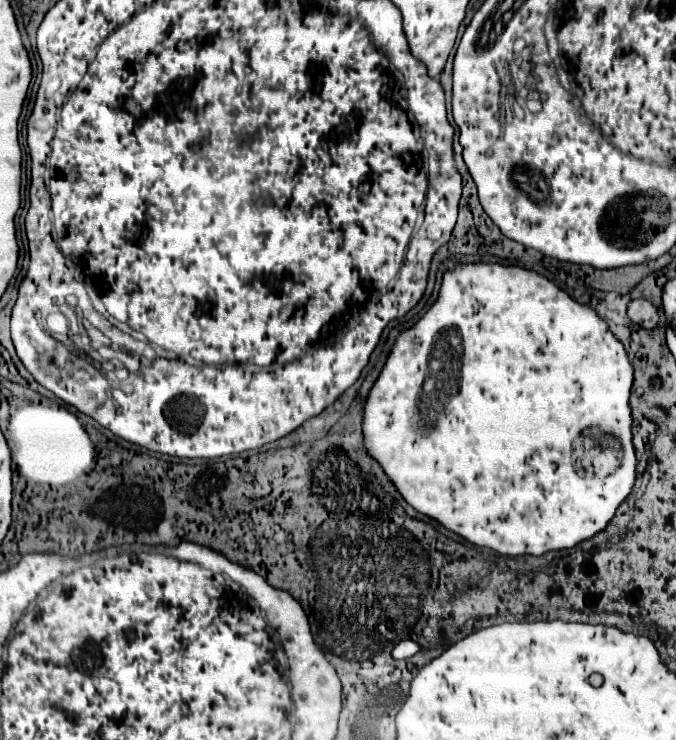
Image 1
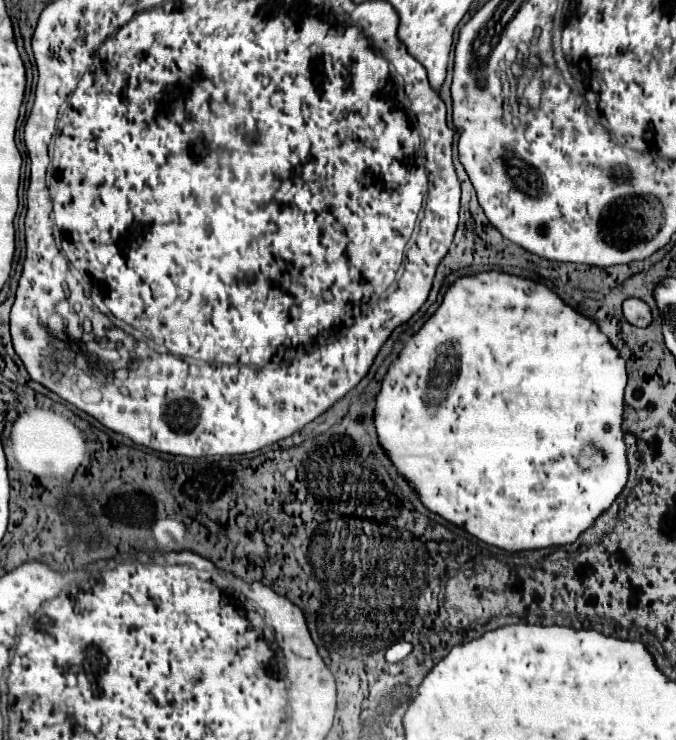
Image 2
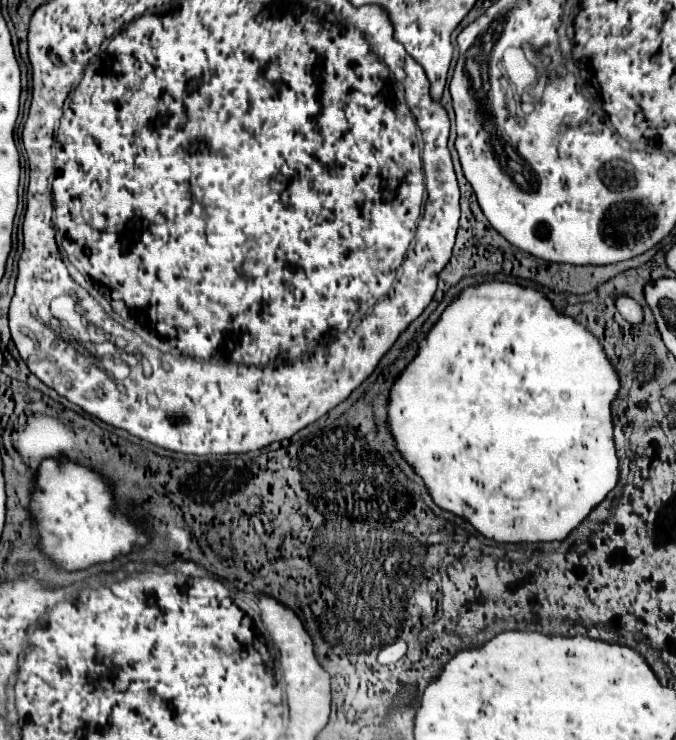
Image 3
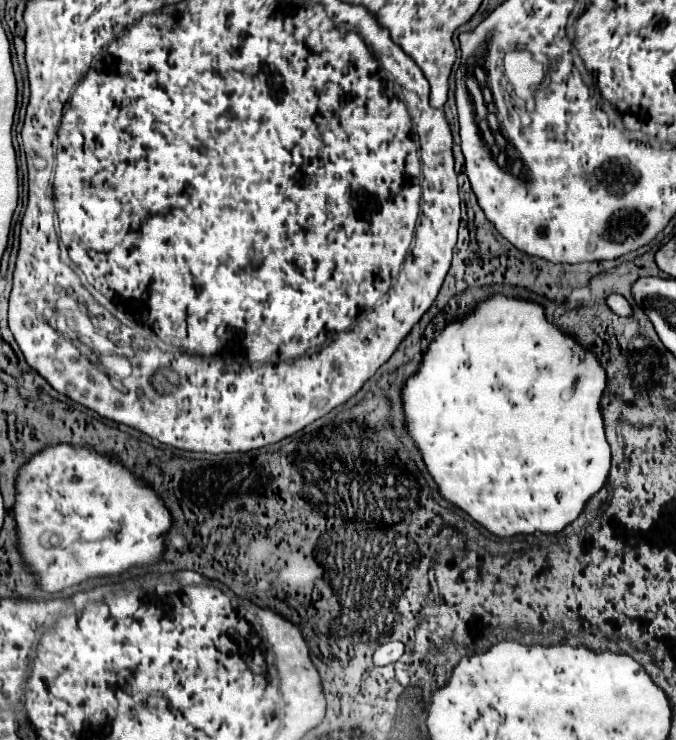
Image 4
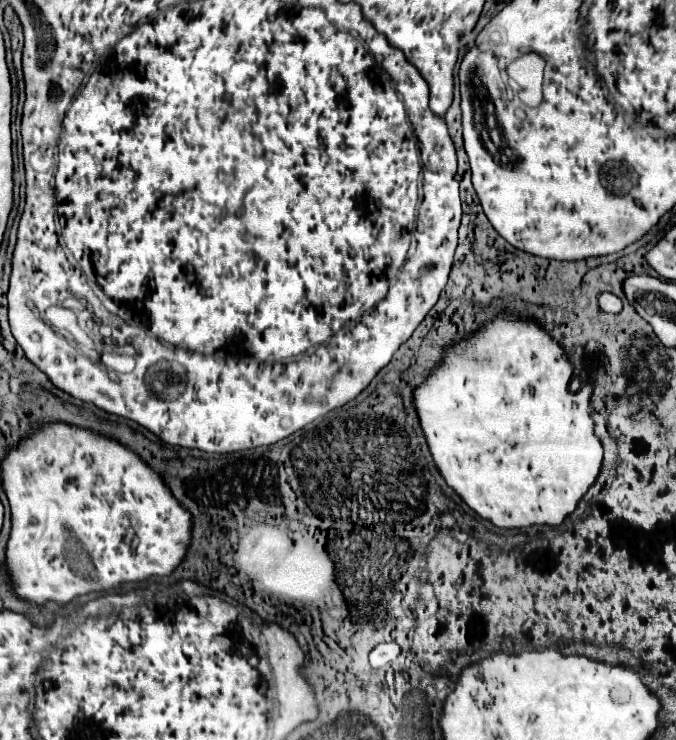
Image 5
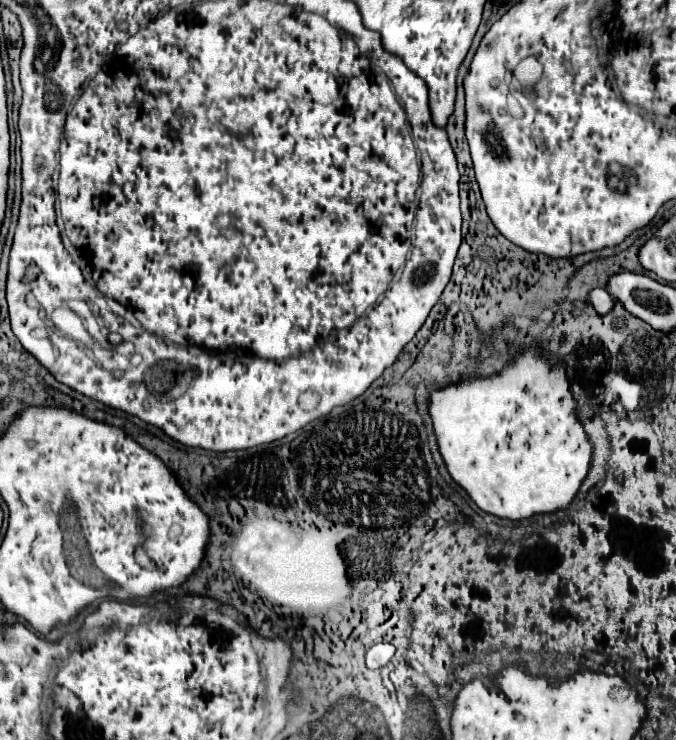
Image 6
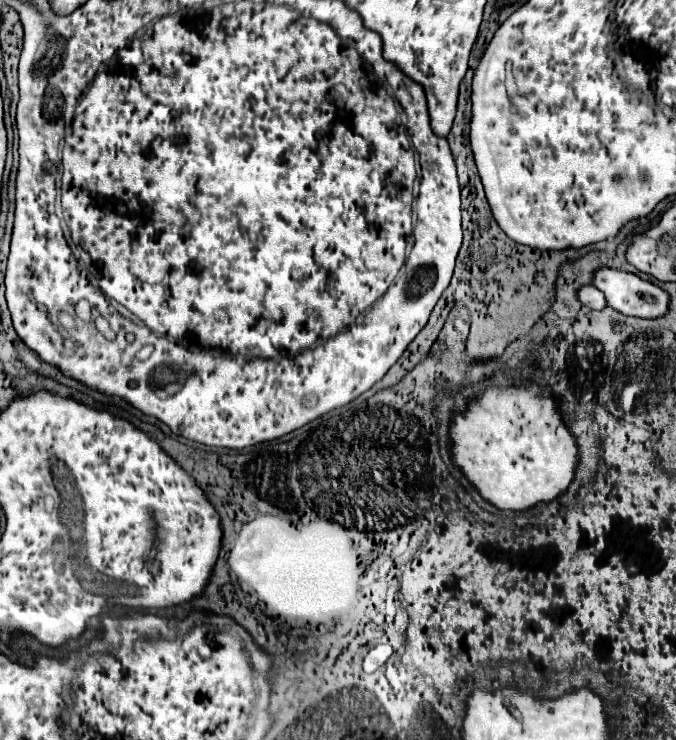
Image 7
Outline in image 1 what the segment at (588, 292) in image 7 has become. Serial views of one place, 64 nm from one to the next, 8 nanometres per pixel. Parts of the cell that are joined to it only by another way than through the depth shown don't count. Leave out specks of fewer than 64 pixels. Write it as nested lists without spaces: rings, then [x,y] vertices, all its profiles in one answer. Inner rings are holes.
[[[642,298],[632,300],[628,304],[628,318],[642,328],[654,328],[658,324],[656,308],[648,300],[642,300]]]

